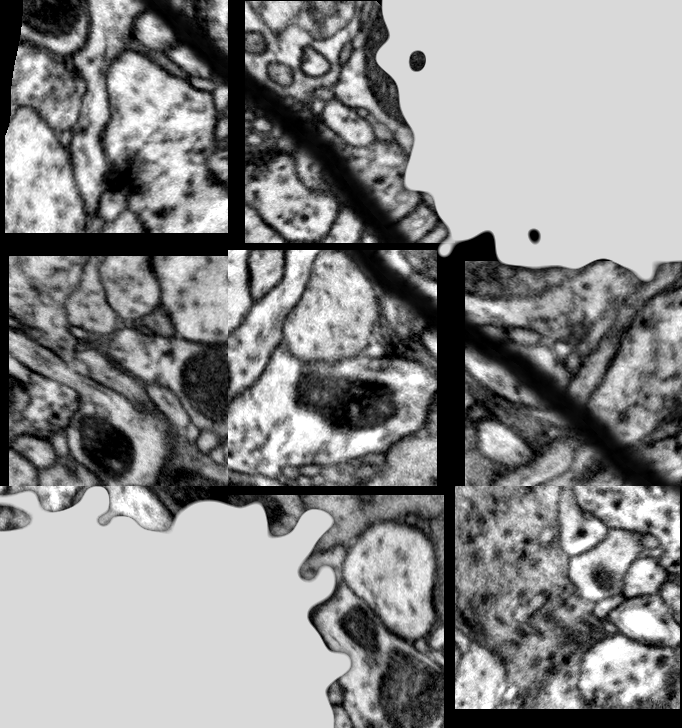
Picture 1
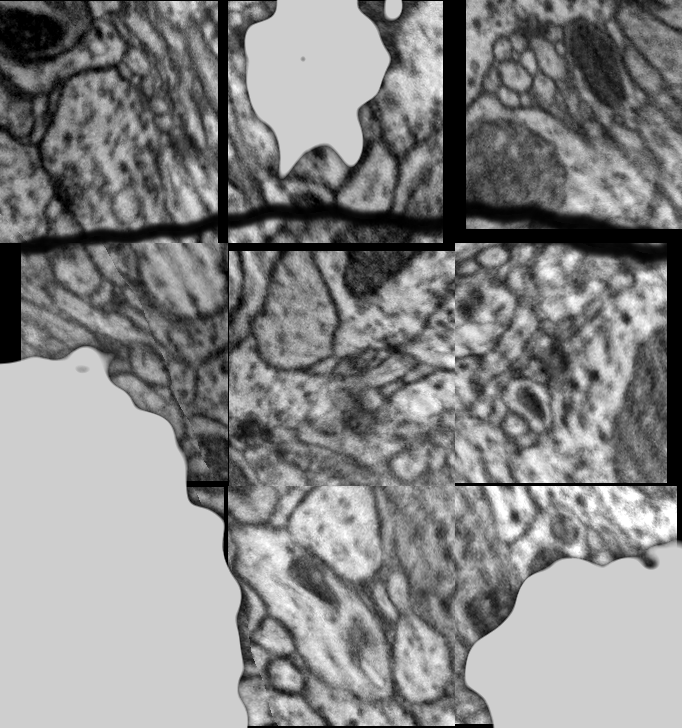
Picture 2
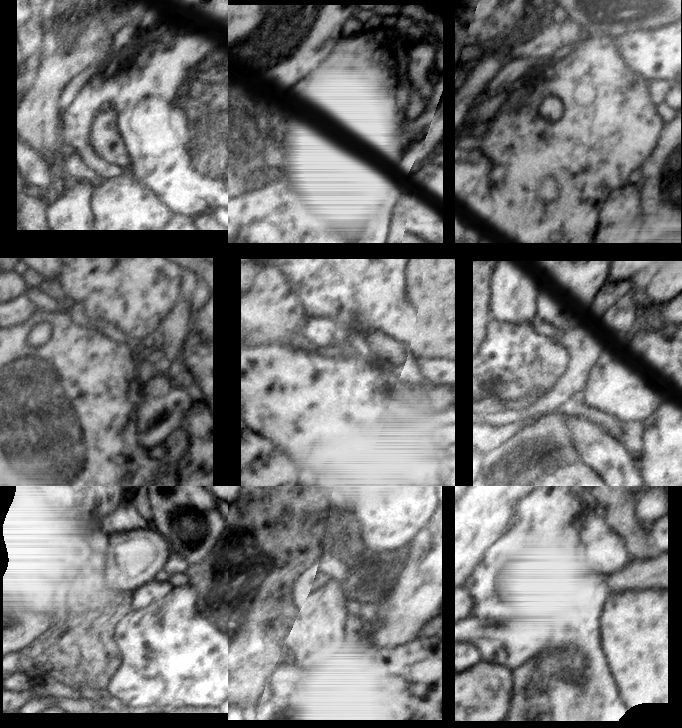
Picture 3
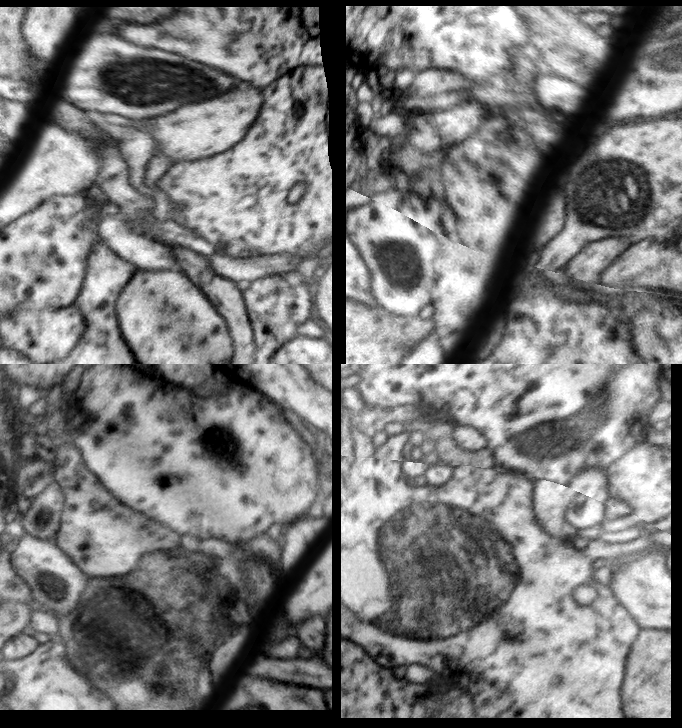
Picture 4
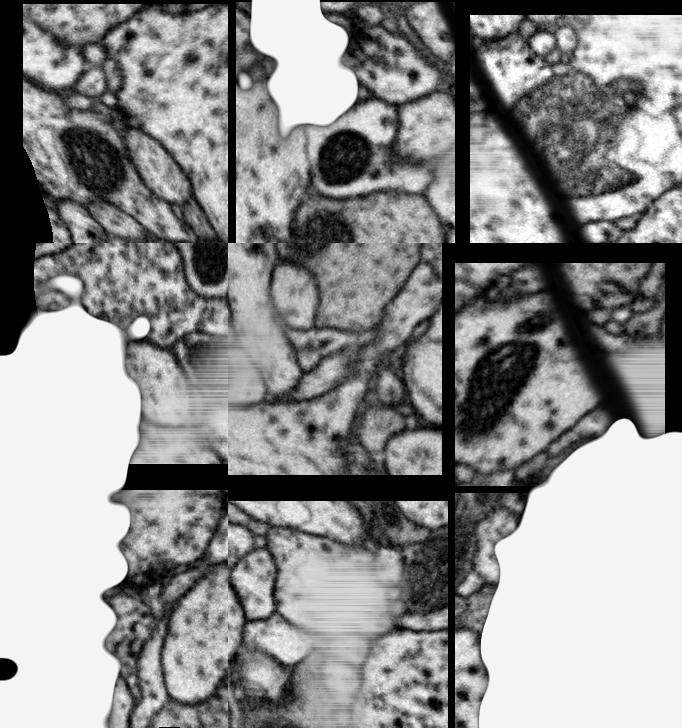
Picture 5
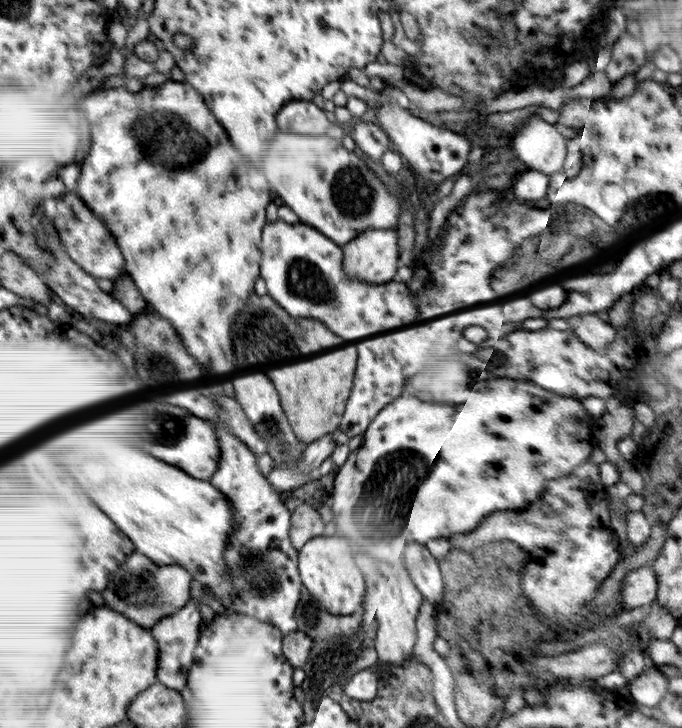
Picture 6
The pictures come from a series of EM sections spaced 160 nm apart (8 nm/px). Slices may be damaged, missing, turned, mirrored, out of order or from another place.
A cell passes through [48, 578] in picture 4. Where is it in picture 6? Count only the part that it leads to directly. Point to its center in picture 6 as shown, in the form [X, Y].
[641, 587]

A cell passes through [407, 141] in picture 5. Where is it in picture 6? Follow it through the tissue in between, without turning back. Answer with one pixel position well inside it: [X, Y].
[375, 258]

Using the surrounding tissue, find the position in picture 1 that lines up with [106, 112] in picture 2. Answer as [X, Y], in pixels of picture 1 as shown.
[169, 111]

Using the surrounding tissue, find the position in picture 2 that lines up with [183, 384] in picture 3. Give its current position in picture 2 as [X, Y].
[521, 381]

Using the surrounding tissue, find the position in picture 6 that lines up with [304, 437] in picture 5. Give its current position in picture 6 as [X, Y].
[238, 527]

